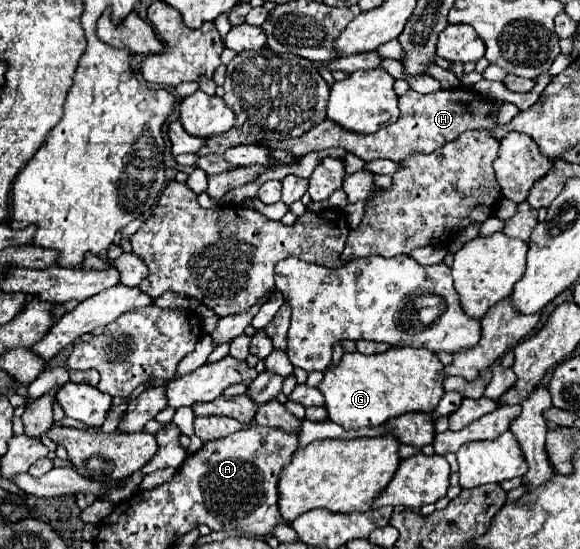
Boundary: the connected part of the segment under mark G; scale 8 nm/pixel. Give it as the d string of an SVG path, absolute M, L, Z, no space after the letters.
M390 348L384 354L364 356L360 352L344 352L342 362L334 370L324 372L324 380L318 390L326 398L328 418L340 424L344 430L358 430L362 426L382 426L394 416L408 412L432 412L444 394L444 364L438 356L426 348Z

